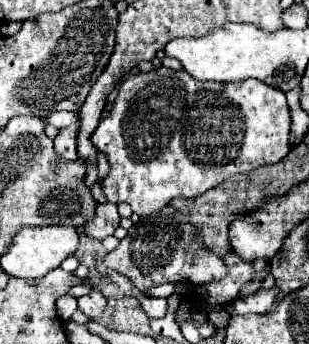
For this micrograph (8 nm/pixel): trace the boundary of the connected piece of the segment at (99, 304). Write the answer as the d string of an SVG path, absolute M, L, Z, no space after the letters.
M92 289L88 295L78 299L78 309L90 319L98 319L106 307L106 299L98 289Z

